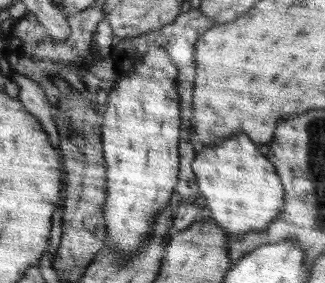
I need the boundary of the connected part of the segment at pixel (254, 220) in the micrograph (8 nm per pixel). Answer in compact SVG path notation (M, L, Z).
M239 133L235 137L223 139L223 143L219 141L209 147L204 145L203 149L196 153L192 164L192 171L195 173L200 195L204 197L206 210L225 233L240 237L247 232L265 231L271 222L278 219L284 204L285 190L275 167L259 152L247 135Z

